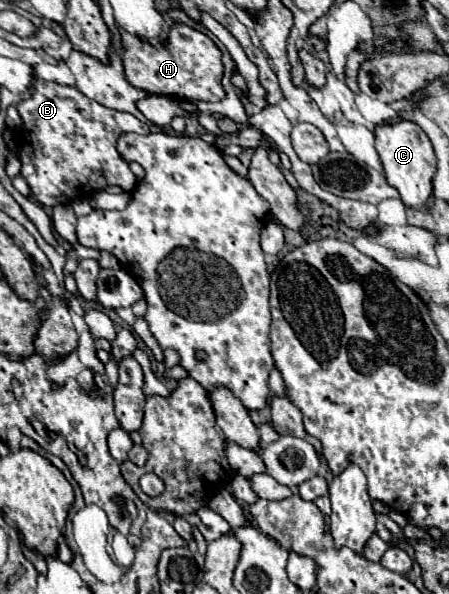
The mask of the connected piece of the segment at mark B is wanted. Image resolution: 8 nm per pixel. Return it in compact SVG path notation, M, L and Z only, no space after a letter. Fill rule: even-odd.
M37 79L29 99L19 101L17 111L23 119L17 155L21 161L21 177L29 183L33 197L49 207L71 205L77 199L87 199L91 193L107 185L119 185L131 193L137 177L119 157L115 141L121 133L149 133L149 125L123 111L111 111L93 99L87 99L79 89Z

